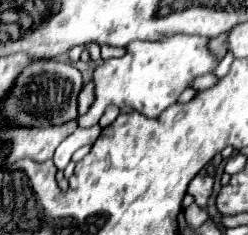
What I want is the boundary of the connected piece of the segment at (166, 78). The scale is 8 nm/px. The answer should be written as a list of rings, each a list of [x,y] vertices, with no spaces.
[[[176,34],[154,42],[130,42],[122,58],[102,60],[94,68],[94,104],[84,116],[78,116],[80,126],[98,124],[108,106],[132,108],[146,118],[156,118],[162,110],[176,104],[178,96],[192,84],[194,78],[212,74],[218,66],[218,58],[208,48],[208,38]]]

